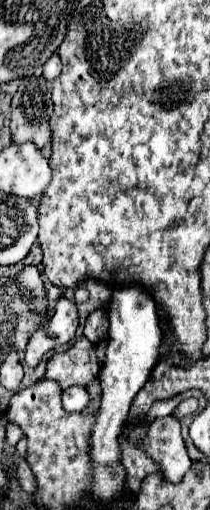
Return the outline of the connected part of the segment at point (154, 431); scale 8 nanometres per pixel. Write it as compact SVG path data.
M174 417L152 421L148 437L144 437L144 449L150 457L160 461L160 471L170 483L178 483L192 465Z

